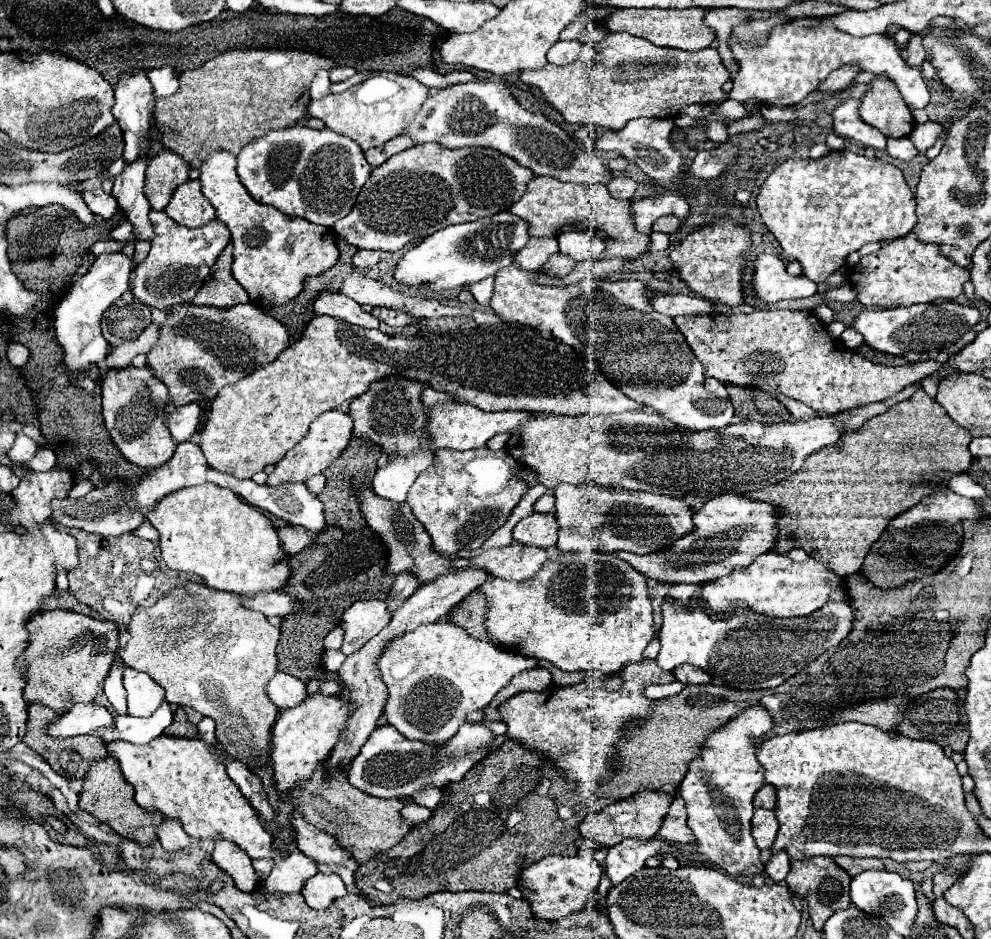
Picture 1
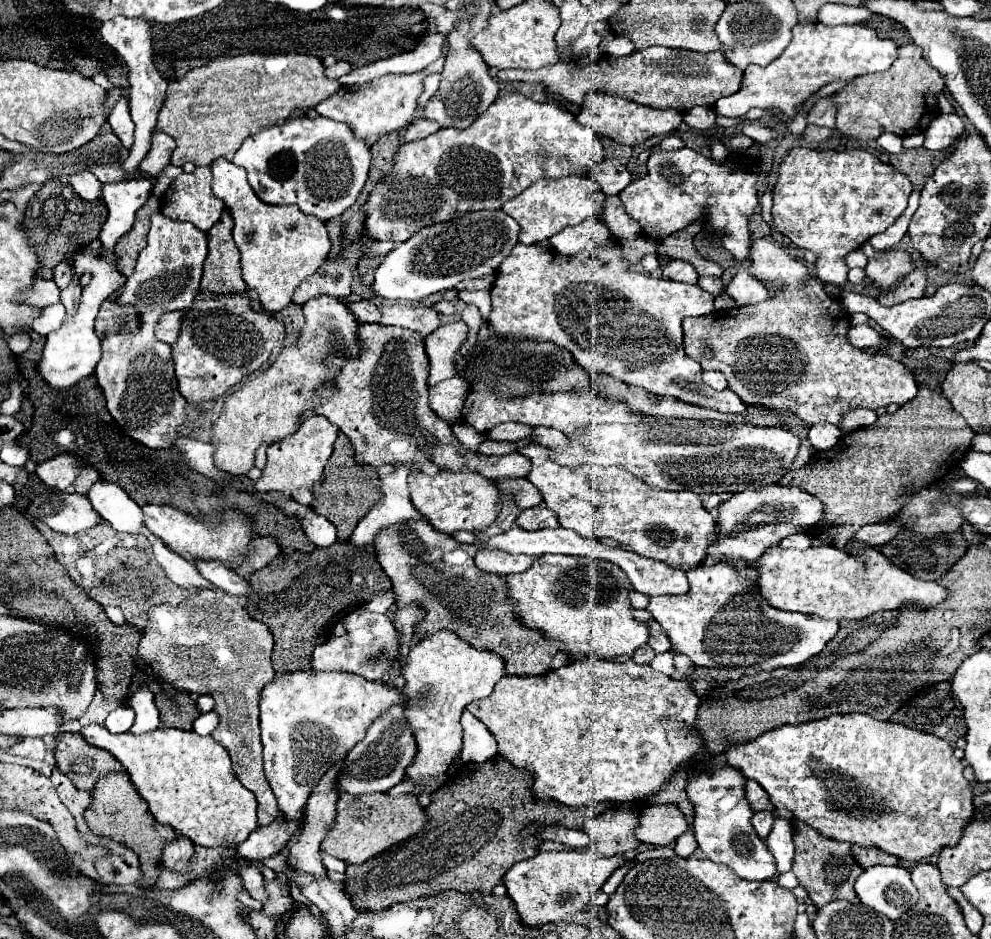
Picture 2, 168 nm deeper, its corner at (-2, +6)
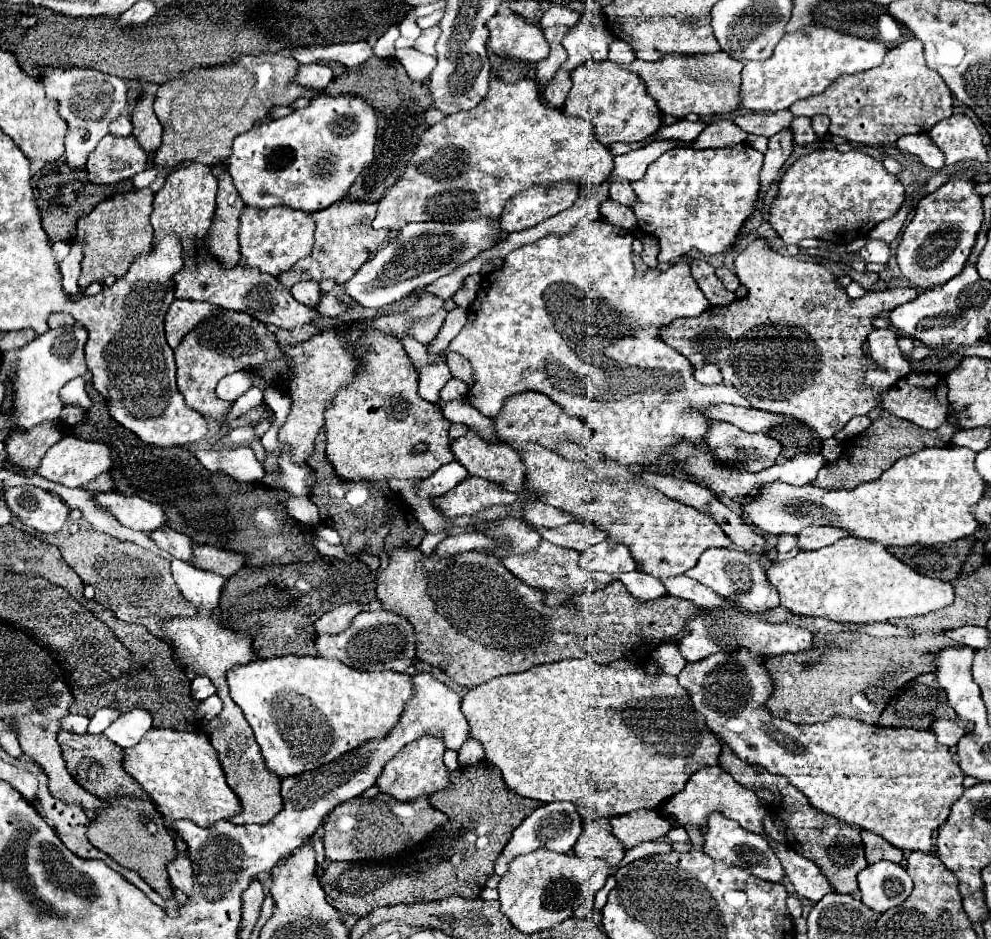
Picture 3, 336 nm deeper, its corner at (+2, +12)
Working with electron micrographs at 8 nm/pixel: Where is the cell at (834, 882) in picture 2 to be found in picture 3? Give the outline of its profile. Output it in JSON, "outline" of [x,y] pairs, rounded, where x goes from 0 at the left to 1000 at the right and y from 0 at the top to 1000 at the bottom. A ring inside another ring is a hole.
{"outline":[[[730,793],[730,800],[726,804],[726,817],[732,819],[734,823],[738,823],[740,830],[754,840],[778,842],[782,866],[790,866],[784,870],[794,881],[794,887],[792,887],[794,900],[800,902],[806,911],[818,915],[830,928],[830,932],[837,936],[837,940],[841,942],[841,947],[845,951],[863,951],[865,949],[865,930],[869,925],[873,925],[873,921],[875,921],[871,896],[869,896],[869,885],[871,885],[869,881],[849,876],[847,872],[841,872],[841,870],[832,868],[830,864],[822,864],[822,859],[810,849],[810,845],[804,842],[800,836],[796,836],[796,832],[792,827],[778,825],[770,817],[756,815],[752,810],[748,810],[734,793]]]}

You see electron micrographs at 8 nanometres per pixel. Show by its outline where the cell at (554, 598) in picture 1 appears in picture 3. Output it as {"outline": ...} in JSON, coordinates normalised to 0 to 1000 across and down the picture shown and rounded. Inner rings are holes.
{"outline":[[[546,576],[546,580],[538,587],[530,589],[530,591],[514,591],[506,597],[528,621],[550,629],[552,632],[552,644],[570,642],[572,638],[576,638],[576,634],[582,634],[582,632],[592,627],[594,610],[584,604],[584,600],[582,600],[584,587],[580,587],[580,585],[570,585],[570,583],[562,583],[554,576]]]}

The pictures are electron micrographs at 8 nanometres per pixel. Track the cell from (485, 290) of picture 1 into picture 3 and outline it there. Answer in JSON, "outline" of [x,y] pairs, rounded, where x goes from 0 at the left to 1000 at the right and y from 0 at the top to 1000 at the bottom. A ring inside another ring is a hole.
{"outline":[[[495,263],[493,267],[485,267],[485,272],[481,272],[481,276],[477,276],[477,278],[473,278],[473,280],[461,284],[461,289],[455,289],[453,293],[447,293],[445,297],[437,299],[433,306],[421,308],[421,310],[417,310],[417,312],[419,312],[419,314],[425,314],[425,312],[431,310],[431,312],[437,312],[439,316],[451,321],[459,310],[463,310],[463,308],[467,306],[467,299],[469,299],[471,293],[483,291],[485,284],[487,284],[487,280],[491,280],[491,278],[495,278],[495,276],[502,276],[502,263]]]}

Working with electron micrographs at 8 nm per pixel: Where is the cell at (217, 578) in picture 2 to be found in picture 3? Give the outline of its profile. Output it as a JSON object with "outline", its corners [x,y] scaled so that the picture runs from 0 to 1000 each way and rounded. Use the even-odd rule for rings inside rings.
{"outline":[[[162,563],[162,565],[152,565],[150,572],[158,578],[158,583],[171,587],[177,595],[183,597],[193,597],[195,595],[195,578],[189,570],[179,568],[175,563]]]}

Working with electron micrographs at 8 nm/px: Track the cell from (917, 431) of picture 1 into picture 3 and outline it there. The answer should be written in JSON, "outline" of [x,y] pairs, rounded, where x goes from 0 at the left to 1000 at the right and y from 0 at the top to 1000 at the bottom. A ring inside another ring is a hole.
{"outline":[[[889,438],[889,444],[879,450],[875,459],[867,463],[867,468],[857,468],[853,472],[853,480],[843,497],[830,497],[820,512],[824,519],[830,521],[861,521],[873,512],[883,512],[889,508],[891,502],[895,502],[905,489],[925,482],[935,476],[954,476],[960,474],[960,463],[964,461],[964,455],[960,450],[954,450],[950,457],[933,459],[929,455],[923,455],[919,448],[905,446],[899,440]]]}

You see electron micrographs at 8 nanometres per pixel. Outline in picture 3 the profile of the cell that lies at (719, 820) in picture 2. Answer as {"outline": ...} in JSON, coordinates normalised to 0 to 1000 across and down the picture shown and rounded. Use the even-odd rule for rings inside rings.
{"outline":[[[719,866],[715,870],[715,879],[709,887],[711,891],[711,900],[709,900],[709,906],[719,913],[719,915],[728,915],[732,917],[734,921],[744,921],[744,923],[750,923],[750,925],[756,925],[762,934],[766,936],[772,936],[772,938],[780,938],[780,940],[790,940],[792,936],[792,928],[788,923],[788,917],[782,913],[782,908],[778,906],[776,898],[772,891],[764,889],[764,887],[758,887],[758,885],[752,885],[746,881],[746,876],[738,874],[738,872],[732,872],[728,866]]]}

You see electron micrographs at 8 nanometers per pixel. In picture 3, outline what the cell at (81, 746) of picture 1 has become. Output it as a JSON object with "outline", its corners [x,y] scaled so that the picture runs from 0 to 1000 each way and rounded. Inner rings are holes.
{"outline":[[[60,778],[58,789],[62,793],[64,806],[68,810],[68,819],[74,825],[74,830],[92,847],[100,851],[112,851],[112,849],[142,849],[150,851],[150,847],[140,838],[140,834],[124,819],[124,798],[116,791],[110,791],[106,783],[74,783],[72,778]]]}

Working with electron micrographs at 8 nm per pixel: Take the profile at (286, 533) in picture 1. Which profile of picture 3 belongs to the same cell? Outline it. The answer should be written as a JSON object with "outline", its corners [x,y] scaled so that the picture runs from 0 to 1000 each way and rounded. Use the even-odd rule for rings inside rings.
{"outline":[[[197,580],[193,602],[201,604],[205,608],[215,608],[219,612],[231,614],[245,604],[245,591],[225,587],[225,585],[213,583],[213,580]]]}

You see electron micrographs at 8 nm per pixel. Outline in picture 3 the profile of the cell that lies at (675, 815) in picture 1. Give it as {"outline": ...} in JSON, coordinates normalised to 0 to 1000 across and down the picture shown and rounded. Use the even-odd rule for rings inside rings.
{"outline":[[[643,862],[633,868],[619,870],[615,876],[617,887],[629,898],[631,904],[637,904],[649,896],[663,896],[677,883],[677,879],[665,870],[661,862]]]}

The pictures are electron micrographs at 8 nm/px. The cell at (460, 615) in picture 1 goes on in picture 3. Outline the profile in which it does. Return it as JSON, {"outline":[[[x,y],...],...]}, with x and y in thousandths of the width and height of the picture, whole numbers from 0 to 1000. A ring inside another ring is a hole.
{"outline":[[[413,583],[413,585],[399,585],[393,593],[393,600],[388,602],[388,608],[384,608],[380,612],[380,636],[384,638],[386,642],[386,649],[391,651],[397,651],[405,657],[409,657],[417,668],[419,668],[419,674],[421,674],[421,700],[427,704],[427,706],[433,706],[435,710],[443,710],[445,715],[449,715],[453,719],[455,725],[463,727],[465,732],[481,732],[497,721],[506,721],[506,719],[514,719],[514,717],[526,717],[526,715],[532,715],[536,710],[542,710],[542,708],[548,708],[548,706],[560,706],[560,704],[568,704],[568,702],[574,702],[574,700],[594,700],[602,706],[619,706],[619,704],[627,704],[627,702],[633,702],[637,704],[639,708],[647,708],[651,710],[655,706],[655,698],[661,689],[669,687],[669,685],[675,685],[679,683],[679,678],[683,678],[695,659],[699,657],[705,657],[709,655],[709,649],[691,640],[691,638],[683,638],[683,636],[677,636],[677,634],[671,634],[671,636],[665,636],[661,640],[645,640],[641,638],[627,619],[619,619],[615,623],[610,623],[608,627],[602,627],[602,629],[596,629],[596,632],[584,632],[584,634],[578,634],[572,642],[564,644],[564,646],[552,646],[548,642],[550,638],[550,629],[546,627],[540,627],[540,625],[534,625],[530,623],[526,617],[522,617],[520,612],[516,612],[508,602],[506,602],[506,595],[502,595],[499,591],[491,591],[491,589],[483,589],[483,587],[471,587],[471,589],[465,589],[463,593],[457,593],[457,595],[443,595],[443,593],[429,593],[425,591],[425,587],[421,583]]]}

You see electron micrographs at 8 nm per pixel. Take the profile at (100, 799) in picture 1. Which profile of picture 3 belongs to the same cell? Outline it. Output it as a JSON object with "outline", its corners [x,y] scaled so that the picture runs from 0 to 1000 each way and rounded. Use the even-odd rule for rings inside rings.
{"outline":[[[110,851],[110,859],[102,864],[96,874],[90,879],[88,894],[112,915],[116,915],[122,923],[128,923],[142,932],[142,936],[158,949],[164,957],[175,953],[175,945],[169,934],[169,919],[177,915],[177,896],[171,883],[164,879],[164,868],[156,862],[152,853],[144,851]]]}

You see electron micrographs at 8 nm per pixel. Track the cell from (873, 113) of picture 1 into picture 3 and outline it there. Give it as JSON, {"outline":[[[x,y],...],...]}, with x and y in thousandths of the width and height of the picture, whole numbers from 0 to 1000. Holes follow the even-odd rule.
{"outline":[[[917,42],[903,52],[895,54],[891,67],[883,73],[871,76],[871,78],[861,78],[861,80],[851,80],[845,84],[830,101],[816,103],[812,108],[804,108],[798,116],[800,122],[810,122],[810,125],[820,125],[824,120],[830,120],[839,127],[837,142],[847,144],[855,150],[869,152],[869,154],[903,154],[907,146],[911,144],[921,144],[921,142],[935,142],[939,135],[956,125],[962,122],[962,101],[954,86],[935,71],[933,61],[931,61],[931,46],[927,42]]]}

